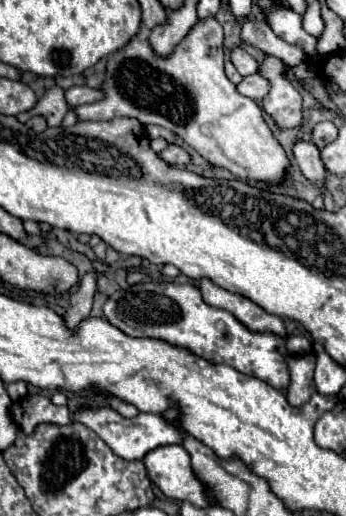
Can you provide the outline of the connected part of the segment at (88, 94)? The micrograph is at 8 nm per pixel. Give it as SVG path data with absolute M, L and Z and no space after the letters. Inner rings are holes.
M71 87L67 89L69 91L69 107L77 107L77 105L85 105L85 103L91 103L91 101L97 101L101 99L103 91L101 89L91 89L91 87Z

